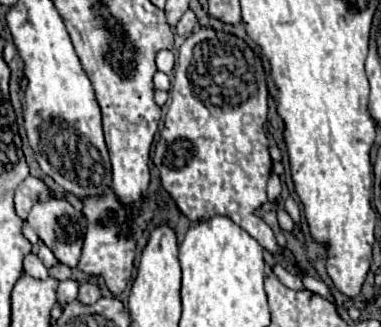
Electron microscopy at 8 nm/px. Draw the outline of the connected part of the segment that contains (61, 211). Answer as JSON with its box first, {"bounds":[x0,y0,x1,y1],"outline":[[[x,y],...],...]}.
{"bounds":[28,199,86,267],"outline":[[[48,199],[48,201],[38,201],[28,219],[30,227],[36,231],[36,235],[46,243],[46,247],[56,255],[56,259],[68,267],[76,267],[78,259],[80,259],[80,251],[82,251],[82,241],[84,241],[84,231],[86,225],[82,221],[82,215],[78,213],[78,209],[66,201],[66,199]]]}

